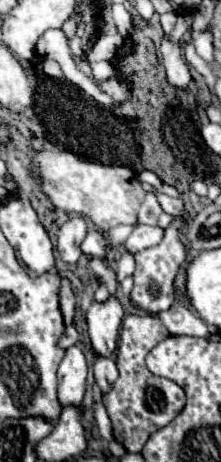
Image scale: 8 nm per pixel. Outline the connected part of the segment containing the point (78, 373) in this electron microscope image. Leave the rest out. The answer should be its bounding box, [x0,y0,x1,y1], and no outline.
[57,345,87,407]

